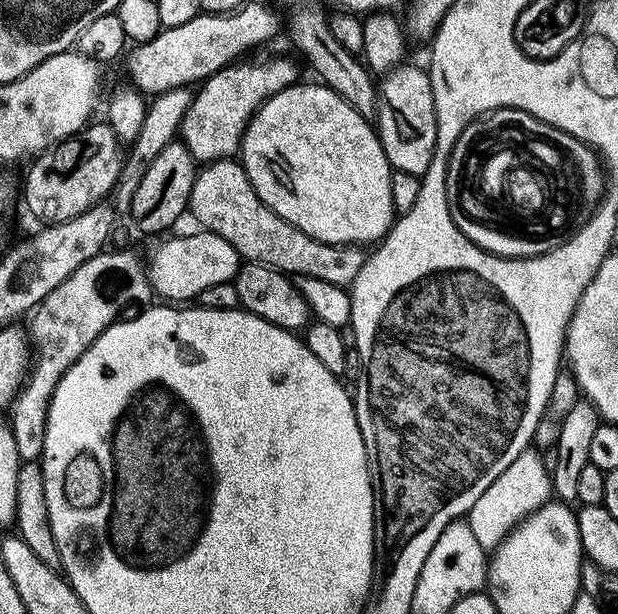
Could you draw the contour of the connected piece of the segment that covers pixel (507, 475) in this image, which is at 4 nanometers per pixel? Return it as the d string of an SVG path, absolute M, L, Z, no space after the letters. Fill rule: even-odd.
M528 450L517 454L517 458L513 458L513 462L509 462L509 466L505 466L505 470L493 478L493 486L489 486L489 490L485 490L485 494L473 502L465 519L483 549L494 550L519 521L536 512L542 504L548 503L552 496L551 474L545 470L542 455L538 451Z

